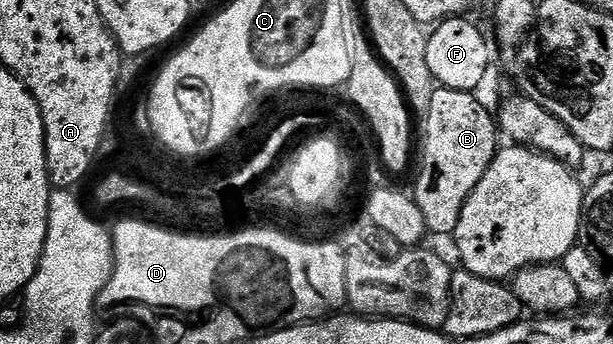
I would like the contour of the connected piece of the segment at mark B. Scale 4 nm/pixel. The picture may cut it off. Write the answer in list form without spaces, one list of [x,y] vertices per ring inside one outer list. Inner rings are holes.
[[[444,87],[434,88],[431,95],[431,107],[423,115],[423,121],[425,121],[425,130],[420,130],[419,133],[419,153],[421,149],[421,170],[417,173],[417,190],[412,190],[411,196],[414,201],[417,202],[419,211],[423,211],[423,219],[425,220],[425,228],[430,234],[433,233],[445,233],[445,235],[451,235],[457,229],[459,223],[459,215],[463,215],[463,207],[467,203],[467,199],[471,195],[471,191],[475,191],[475,187],[479,187],[479,179],[483,179],[483,175],[487,175],[487,167],[491,167],[494,157],[499,152],[499,130],[497,128],[497,122],[492,112],[488,113],[485,110],[483,102],[477,98],[476,92],[464,93],[463,91],[455,91],[454,89],[447,89]]]

